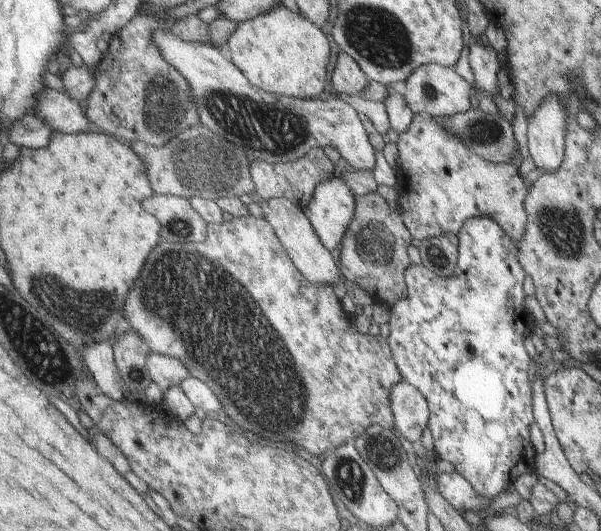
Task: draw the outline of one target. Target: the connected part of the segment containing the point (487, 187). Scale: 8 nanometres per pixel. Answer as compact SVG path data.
M413 114L408 127L398 134L397 150L398 165L395 168L397 182L394 185L398 192L398 211L401 213L405 228L414 234L416 241L426 238L445 235L457 231L470 218L490 216L516 243L524 235L525 225L528 223L528 214L525 210L525 197L529 195L530 181L518 173L513 164L495 164L479 158L475 153L468 151L456 137L455 132L444 132L435 121L436 118L423 117Z

